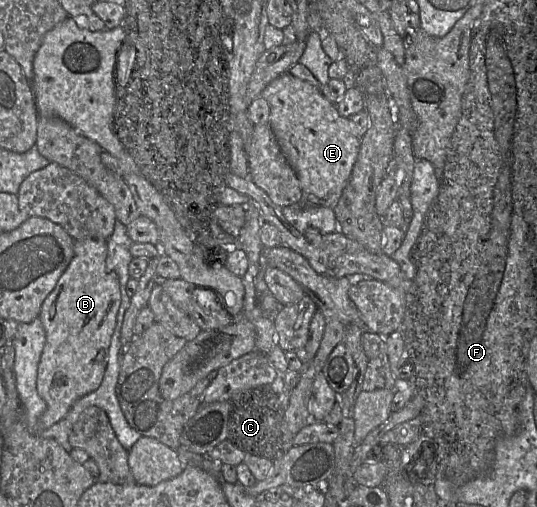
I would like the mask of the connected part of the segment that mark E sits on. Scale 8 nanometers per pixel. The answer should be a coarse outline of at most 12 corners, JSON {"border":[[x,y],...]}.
{"border":[[288,72],[261,96],[307,197],[333,205],[361,145],[320,89]]}

